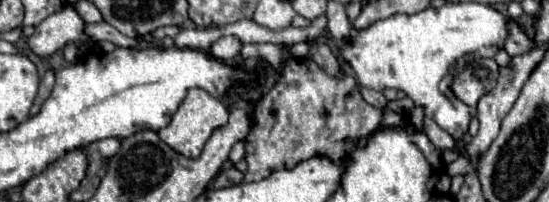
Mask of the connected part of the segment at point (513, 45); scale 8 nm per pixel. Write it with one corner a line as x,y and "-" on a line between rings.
508,21
508,37
504,41
504,51
508,55
518,55
518,53
530,51
530,47
532,47
532,41
518,29
514,21

